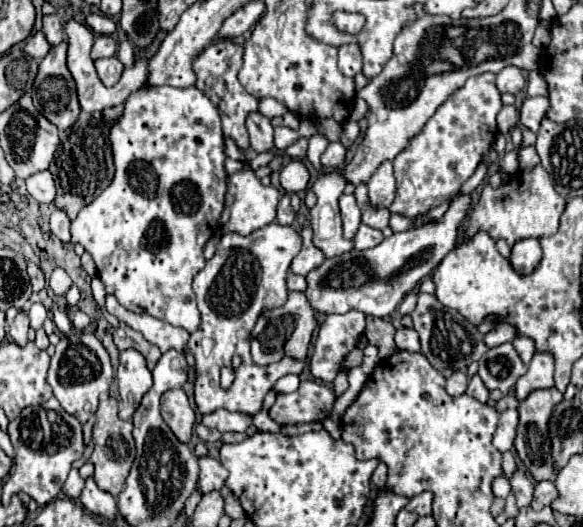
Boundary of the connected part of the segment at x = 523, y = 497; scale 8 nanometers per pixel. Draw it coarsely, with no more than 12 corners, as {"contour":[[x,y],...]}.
{"contour":[[522,474],[510,478],[518,508],[534,500],[534,484]]}

